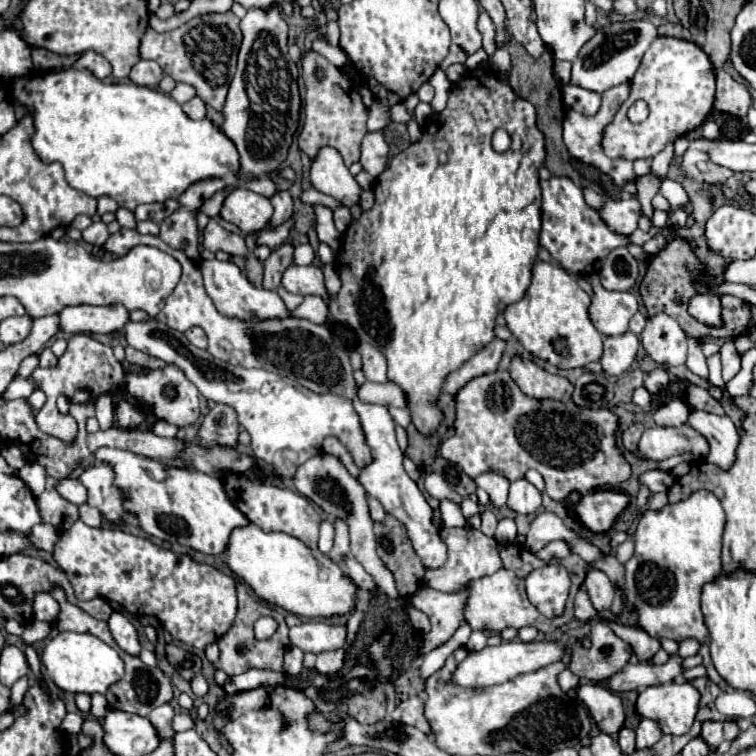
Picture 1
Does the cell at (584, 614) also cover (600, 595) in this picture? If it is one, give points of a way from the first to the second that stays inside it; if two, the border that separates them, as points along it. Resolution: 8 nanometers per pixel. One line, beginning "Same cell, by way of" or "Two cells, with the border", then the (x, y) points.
Two cells, with the border (583, 586), (587, 590), (591, 603), (593, 604), (593, 607), (598, 611), (598, 613)

